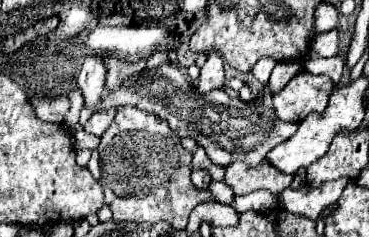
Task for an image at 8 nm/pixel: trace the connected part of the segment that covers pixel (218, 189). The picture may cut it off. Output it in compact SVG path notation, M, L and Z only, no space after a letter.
M211 182L209 189L216 201L226 205L232 205L234 203L234 192L226 183Z

